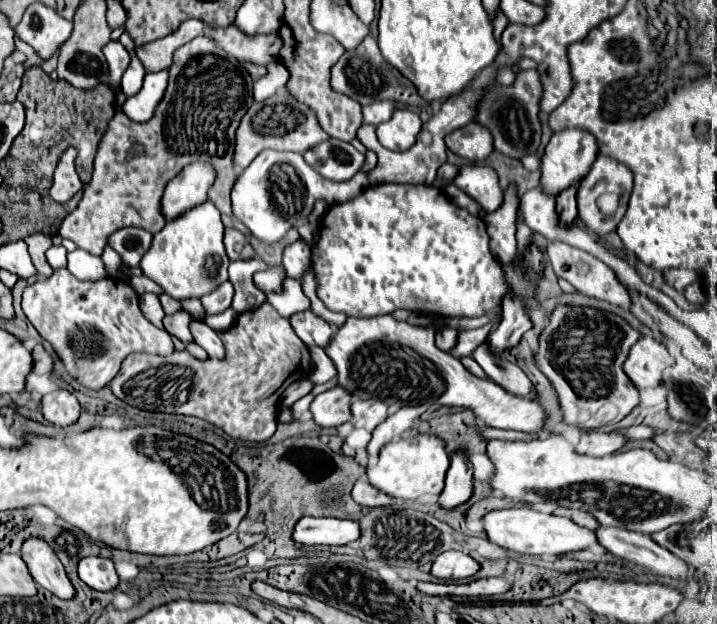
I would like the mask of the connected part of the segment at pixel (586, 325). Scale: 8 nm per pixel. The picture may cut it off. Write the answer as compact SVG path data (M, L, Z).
M577 306L555 308L549 324L539 336L539 352L535 354L535 360L539 370L557 390L565 424L595 430L599 426L619 422L637 406L639 392L631 382L627 382L621 366L629 348L639 338L639 332L621 316L593 308L583 310Z

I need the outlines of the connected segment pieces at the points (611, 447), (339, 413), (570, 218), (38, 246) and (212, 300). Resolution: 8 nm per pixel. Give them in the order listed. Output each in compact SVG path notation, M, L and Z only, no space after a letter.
M595 430L591 434L581 436L579 444L575 446L575 452L583 454L583 456L607 456L607 454L613 454L615 450L619 450L625 442L627 442L627 438L623 438L619 434Z
M331 388L311 402L313 420L321 428L337 428L351 420L351 394L345 388Z
M575 184L575 188L567 188L567 192L561 192L561 194L557 196L557 216L559 216L559 220L561 220L563 226L571 226L571 224L577 222L577 202L575 202L575 192L577 192L577 184Z
M35 234L35 236L29 236L25 242L27 242L28 252L37 273L42 277L51 276L53 269L49 266L45 253L53 245L52 238L43 234Z
M223 282L219 288L215 288L213 292L205 294L201 298L207 314L217 314L217 312L223 312L231 306L231 300L233 300L233 284L231 282Z

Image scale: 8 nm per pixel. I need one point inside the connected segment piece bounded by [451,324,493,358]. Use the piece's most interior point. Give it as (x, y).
(468, 339)

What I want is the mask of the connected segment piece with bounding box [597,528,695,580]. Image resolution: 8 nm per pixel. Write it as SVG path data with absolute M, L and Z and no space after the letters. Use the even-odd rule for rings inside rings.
M599 528L597 540L607 552L623 560L629 560L637 566L643 566L653 574L671 576L671 578L689 576L689 580L693 580L695 576L695 568L687 566L679 556L659 546L651 536L643 536L639 532L621 530L621 528Z

